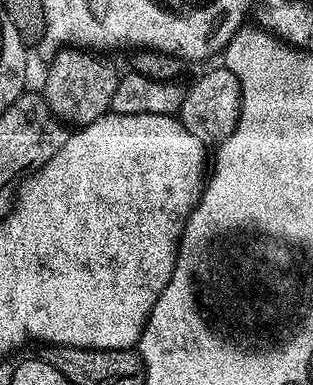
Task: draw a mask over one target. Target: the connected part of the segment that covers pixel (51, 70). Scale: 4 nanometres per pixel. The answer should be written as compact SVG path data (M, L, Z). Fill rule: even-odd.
M78 46L60 48L57 51L48 62L43 96L61 122L72 128L89 126L111 111L114 90L118 88L121 75L116 74L115 68L104 59L107 57L99 53Z

